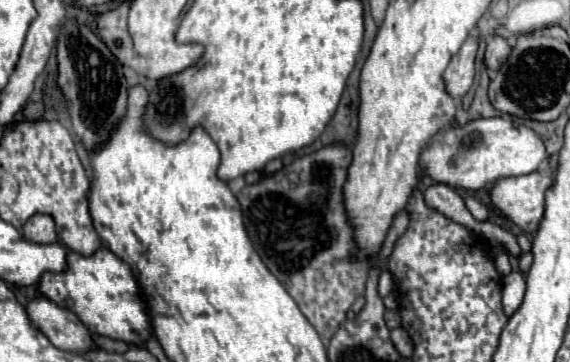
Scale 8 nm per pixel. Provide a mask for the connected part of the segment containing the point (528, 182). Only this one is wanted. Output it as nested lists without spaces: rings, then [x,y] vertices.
[[[540,171],[498,179],[490,189],[492,203],[522,231],[534,233],[544,215],[544,193],[552,179]]]

